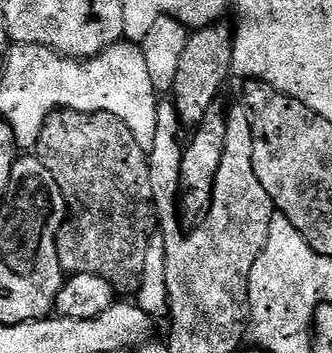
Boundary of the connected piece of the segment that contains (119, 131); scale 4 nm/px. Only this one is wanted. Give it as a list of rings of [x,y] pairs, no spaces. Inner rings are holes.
[[[57,110],[43,124],[41,135],[35,147],[35,157],[41,161],[43,168],[47,168],[47,172],[51,172],[53,183],[59,188],[59,192],[65,201],[65,209],[67,211],[65,222],[61,225],[57,233],[57,251],[59,252],[59,264],[62,271],[66,275],[86,274],[87,276],[100,276],[102,280],[107,280],[107,284],[111,284],[111,288],[118,295],[132,295],[141,280],[143,260],[147,258],[147,252],[151,248],[151,242],[149,242],[149,210],[151,214],[151,206],[145,203],[145,190],[147,194],[147,191],[150,189],[146,147],[137,143],[135,136],[131,136],[131,128],[127,128],[127,124],[123,124],[123,120],[119,120],[114,114],[108,114],[107,112]]]

